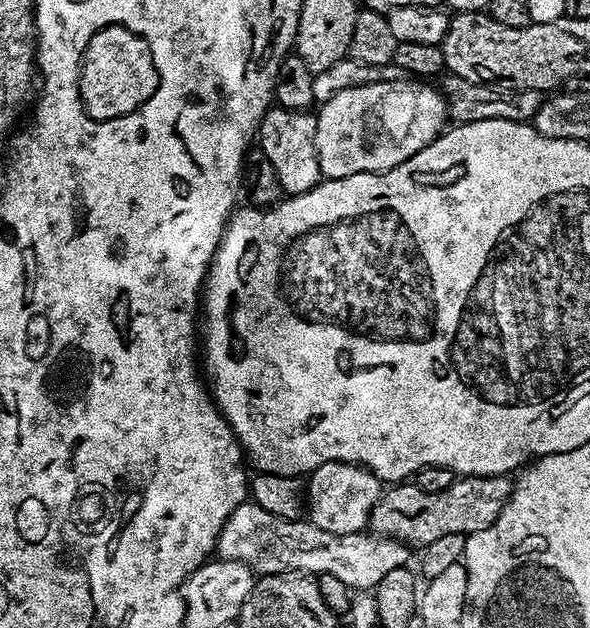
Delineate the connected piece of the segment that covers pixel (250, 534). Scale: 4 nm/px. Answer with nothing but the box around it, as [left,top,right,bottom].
[216,502,411,590]

